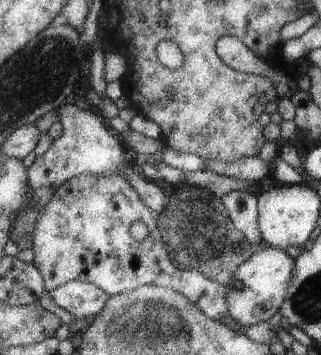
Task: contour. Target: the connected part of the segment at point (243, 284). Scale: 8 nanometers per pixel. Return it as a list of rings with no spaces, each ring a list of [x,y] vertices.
[[[278,247],[256,248],[231,278],[227,288],[227,310],[229,318],[241,325],[251,326],[272,319],[282,305],[286,287],[294,273],[294,259]]]

